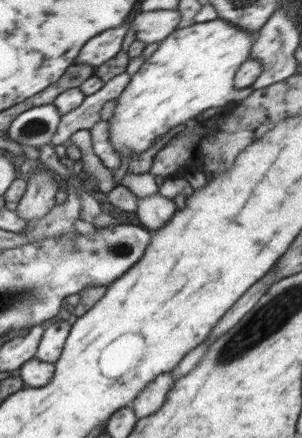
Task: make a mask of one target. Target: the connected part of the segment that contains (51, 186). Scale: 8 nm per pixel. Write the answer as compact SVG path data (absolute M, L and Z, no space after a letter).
M36 170L27 182L27 188L20 200L16 212L20 218L36 220L42 218L55 206L55 195L58 193L58 181L52 170Z

